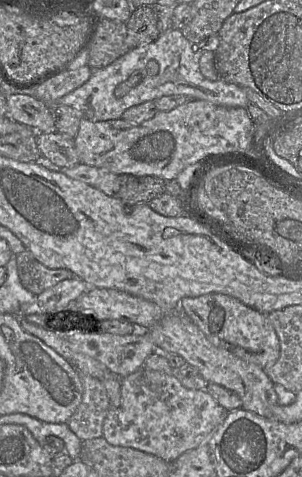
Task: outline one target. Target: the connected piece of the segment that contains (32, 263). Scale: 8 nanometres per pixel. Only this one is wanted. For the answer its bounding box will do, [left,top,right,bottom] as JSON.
[16,250,74,295]

